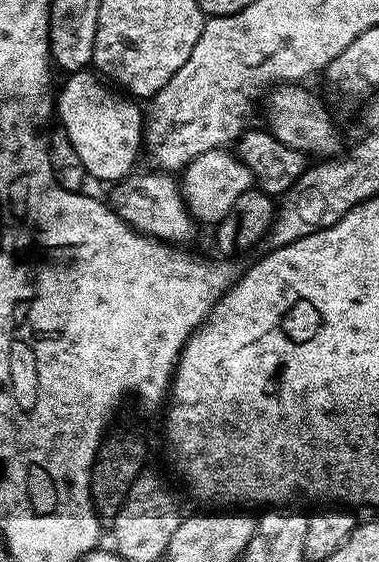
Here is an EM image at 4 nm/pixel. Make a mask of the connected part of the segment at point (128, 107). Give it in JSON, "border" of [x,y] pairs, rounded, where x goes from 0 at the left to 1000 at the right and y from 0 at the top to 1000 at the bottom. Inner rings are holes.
{"border":[[[240,125],[187,128],[174,141],[145,181],[161,231],[198,260],[235,317],[285,326],[319,324],[351,306],[364,272],[375,269],[383,235],[377,196],[369,198],[356,178],[301,165],[301,158]]]}

